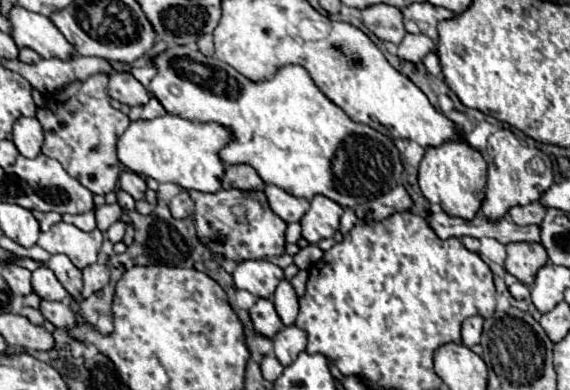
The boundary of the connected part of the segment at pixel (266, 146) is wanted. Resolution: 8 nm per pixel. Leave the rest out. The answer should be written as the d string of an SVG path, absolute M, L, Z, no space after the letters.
M168 47L156 57L154 65L158 75L150 81L148 89L158 97L168 113L190 121L216 121L226 125L234 131L236 139L220 151L222 161L228 165L252 165L266 183L272 183L294 197L310 201L314 195L324 195L344 209L354 209L370 199L386 195L400 183L404 167L394 141L372 127L346 119L346 113L338 105L330 103L322 91L318 91L308 71L300 65L282 67L274 79L266 83L252 83L230 65L218 61L216 57L206 57L194 47Z

